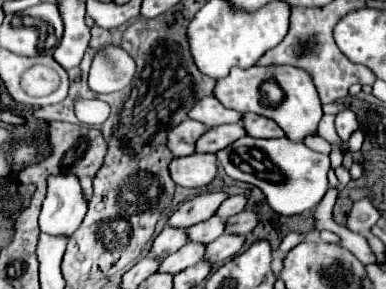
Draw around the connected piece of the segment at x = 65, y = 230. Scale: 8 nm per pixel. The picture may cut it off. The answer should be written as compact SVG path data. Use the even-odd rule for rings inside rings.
M74 174L48 176L46 184L46 198L40 212L40 230L48 234L72 236L88 208L82 186Z

